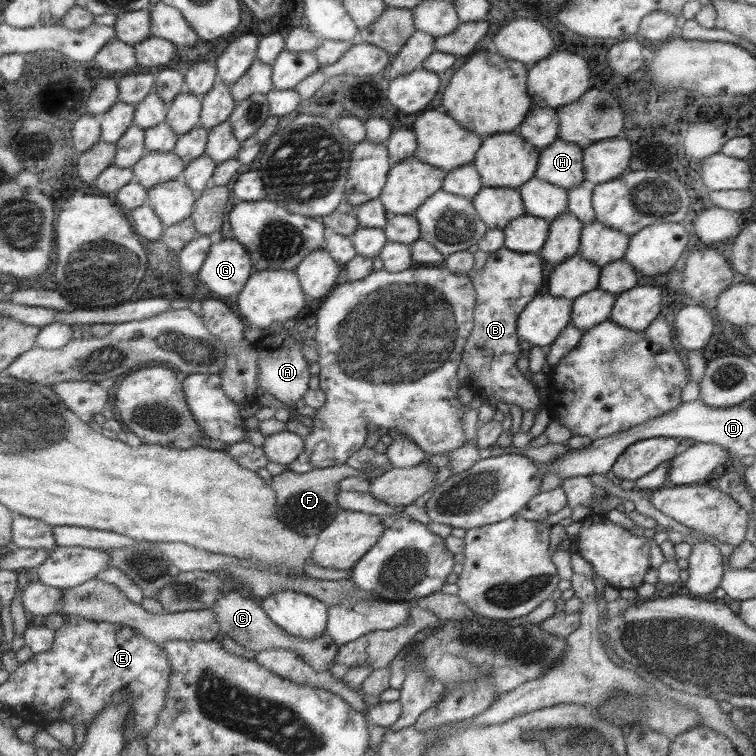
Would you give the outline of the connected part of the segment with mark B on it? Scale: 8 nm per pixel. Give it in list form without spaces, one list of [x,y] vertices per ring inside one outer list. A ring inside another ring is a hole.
[[[503,247],[500,248],[500,250],[496,250],[496,252],[492,252],[483,268],[477,272],[476,277],[472,278],[473,287],[477,292],[477,303],[473,314],[473,332],[470,334],[470,336],[468,336],[468,340],[466,342],[466,345],[464,346],[462,363],[467,364],[469,370],[471,371],[470,377],[473,376],[473,371],[478,371],[479,377],[478,379],[474,379],[473,377],[471,377],[472,381],[468,386],[470,386],[470,390],[474,392],[474,396],[482,396],[483,398],[486,398],[492,395],[493,397],[496,397],[497,402],[503,400],[510,406],[511,404],[520,406],[523,412],[535,409],[540,403],[543,403],[536,393],[535,386],[530,381],[528,381],[528,379],[526,379],[526,377],[524,377],[522,373],[520,373],[520,370],[516,366],[516,360],[518,360],[518,358],[522,356],[521,351],[523,350],[519,345],[519,336],[517,335],[517,318],[518,316],[520,316],[522,310],[527,307],[527,304],[536,295],[538,295],[538,291],[540,290],[542,284],[544,284],[544,274],[542,274],[542,261],[543,258],[541,256],[536,256],[536,254],[532,254],[530,252],[514,252],[512,250],[509,250],[508,248]]]

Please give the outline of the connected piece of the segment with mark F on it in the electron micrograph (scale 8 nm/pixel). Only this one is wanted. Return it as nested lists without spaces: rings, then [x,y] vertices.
[[[339,464],[326,468],[315,468],[315,470],[304,474],[297,474],[285,471],[283,474],[272,478],[268,483],[276,491],[276,514],[281,521],[284,521],[290,528],[296,530],[301,535],[317,535],[324,530],[335,519],[337,513],[341,511],[341,506],[337,503],[337,496],[340,490],[340,481],[357,477],[360,480],[372,481],[363,469],[356,469],[350,464]]]

